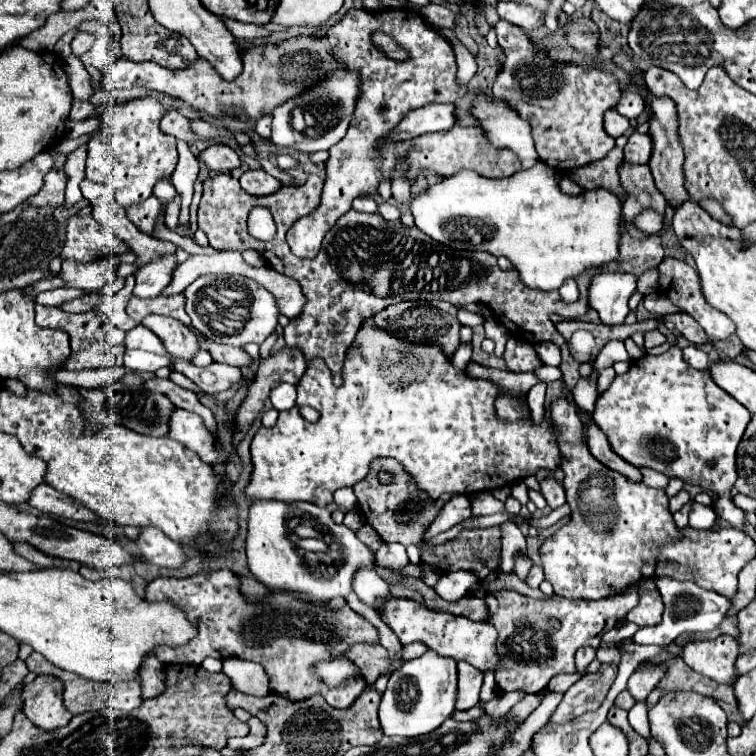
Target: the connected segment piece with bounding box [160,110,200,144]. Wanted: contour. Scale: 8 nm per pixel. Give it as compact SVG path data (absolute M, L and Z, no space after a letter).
M176 110L166 112L166 116L164 116L162 122L160 122L160 128L164 130L164 134L170 134L170 136L186 142L186 144L190 144L190 142L194 142L194 140L200 140L200 138L192 132L190 120L184 118L184 116L182 116L180 112L176 112Z

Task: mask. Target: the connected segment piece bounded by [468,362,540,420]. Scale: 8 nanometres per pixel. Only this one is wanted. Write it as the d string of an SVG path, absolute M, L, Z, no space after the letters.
M470 362L468 372L478 378L488 378L496 382L502 390L502 394L496 400L496 414L504 420L518 420L528 414L528 406L524 402L526 392L540 382L536 372L524 372L524 374L514 374L514 372L504 372L496 368L486 368L482 364Z

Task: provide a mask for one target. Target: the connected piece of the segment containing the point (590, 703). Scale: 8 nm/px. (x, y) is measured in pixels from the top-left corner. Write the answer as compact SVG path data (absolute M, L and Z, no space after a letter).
M602 664L596 674L585 674L564 694L564 700L550 722L570 722L588 710L600 708L610 686L614 684L617 672L616 664Z

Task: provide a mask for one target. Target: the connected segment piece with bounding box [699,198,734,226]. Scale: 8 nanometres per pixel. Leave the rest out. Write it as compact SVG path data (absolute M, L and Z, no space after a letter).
M704 198L700 206L706 210L714 219L727 226L734 226L730 216L723 210L721 204L713 198Z

